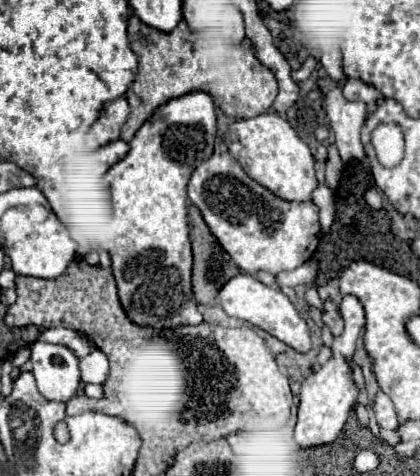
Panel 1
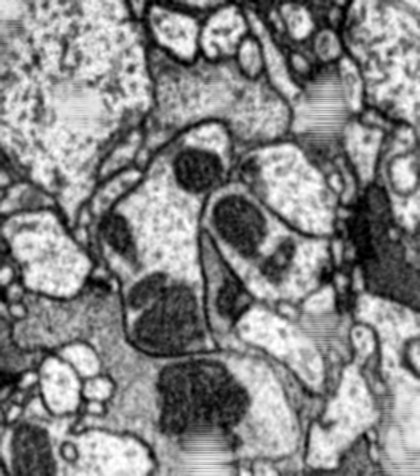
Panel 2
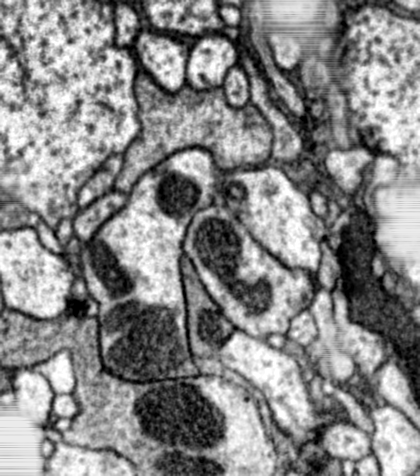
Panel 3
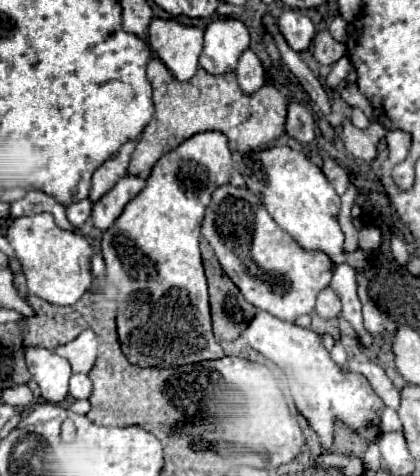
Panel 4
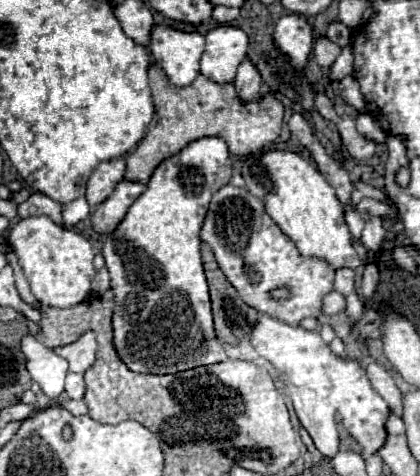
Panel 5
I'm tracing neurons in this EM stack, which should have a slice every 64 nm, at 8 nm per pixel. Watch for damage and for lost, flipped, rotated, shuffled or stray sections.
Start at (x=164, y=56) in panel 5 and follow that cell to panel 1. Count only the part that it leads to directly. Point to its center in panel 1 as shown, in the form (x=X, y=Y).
(x=158, y=6)

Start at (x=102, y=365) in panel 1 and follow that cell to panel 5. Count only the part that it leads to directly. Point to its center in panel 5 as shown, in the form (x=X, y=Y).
(x=75, y=383)

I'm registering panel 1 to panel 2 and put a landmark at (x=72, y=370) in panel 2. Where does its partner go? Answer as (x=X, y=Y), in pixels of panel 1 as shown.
(x=63, y=351)

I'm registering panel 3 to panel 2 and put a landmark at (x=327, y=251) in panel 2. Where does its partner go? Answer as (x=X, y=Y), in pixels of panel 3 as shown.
(x=308, y=276)

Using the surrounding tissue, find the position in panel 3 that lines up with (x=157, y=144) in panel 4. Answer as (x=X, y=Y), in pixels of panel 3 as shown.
(x=141, y=164)

